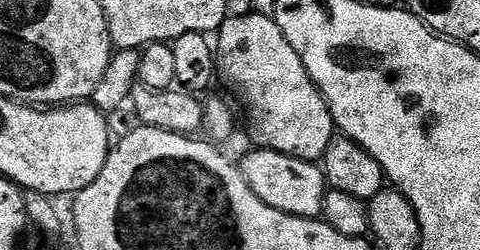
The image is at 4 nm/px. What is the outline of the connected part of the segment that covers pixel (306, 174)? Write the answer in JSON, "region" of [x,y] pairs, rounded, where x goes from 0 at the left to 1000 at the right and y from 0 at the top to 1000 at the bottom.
{"region":[[[529,596],[523,620],[506,628],[504,652],[500,636],[500,680],[525,772],[533,772],[533,788],[542,788],[542,804],[567,836],[583,836],[627,876],[660,876],[669,864],[683,736],[660,648],[585,620],[581,604]]]}

